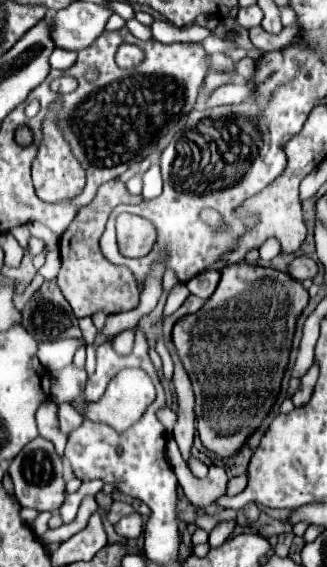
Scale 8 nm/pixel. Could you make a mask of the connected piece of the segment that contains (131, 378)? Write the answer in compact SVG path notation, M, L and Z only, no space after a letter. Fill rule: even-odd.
M125 368L109 382L103 398L88 406L86 416L94 422L108 424L121 433L141 418L154 398L156 398L156 388L152 380L146 376L146 372L142 368Z

